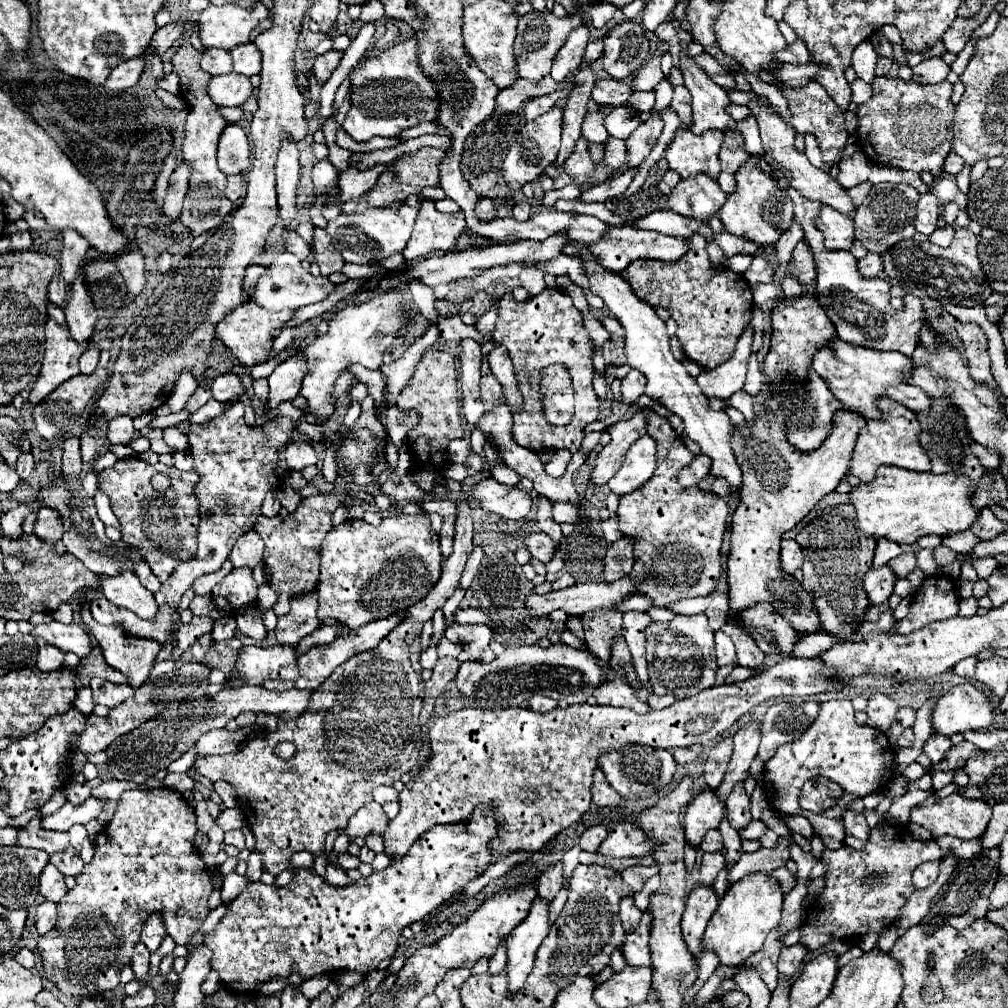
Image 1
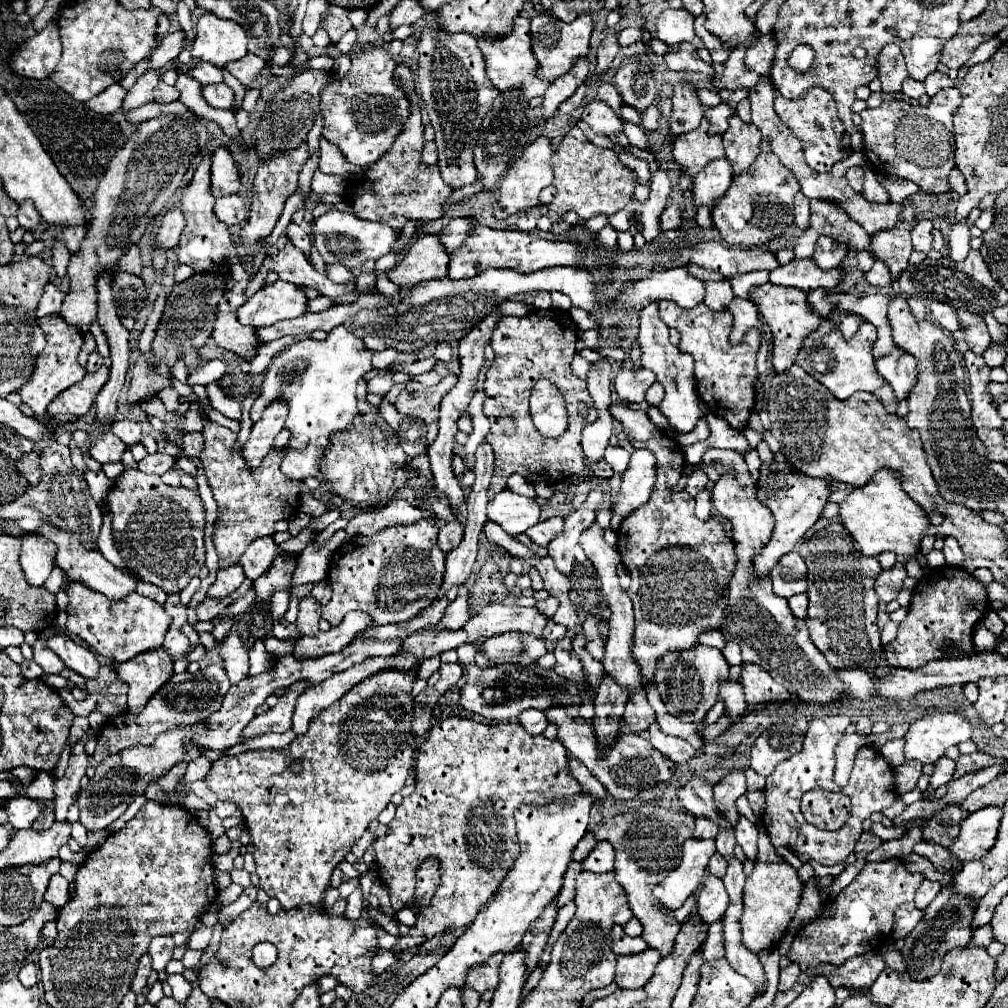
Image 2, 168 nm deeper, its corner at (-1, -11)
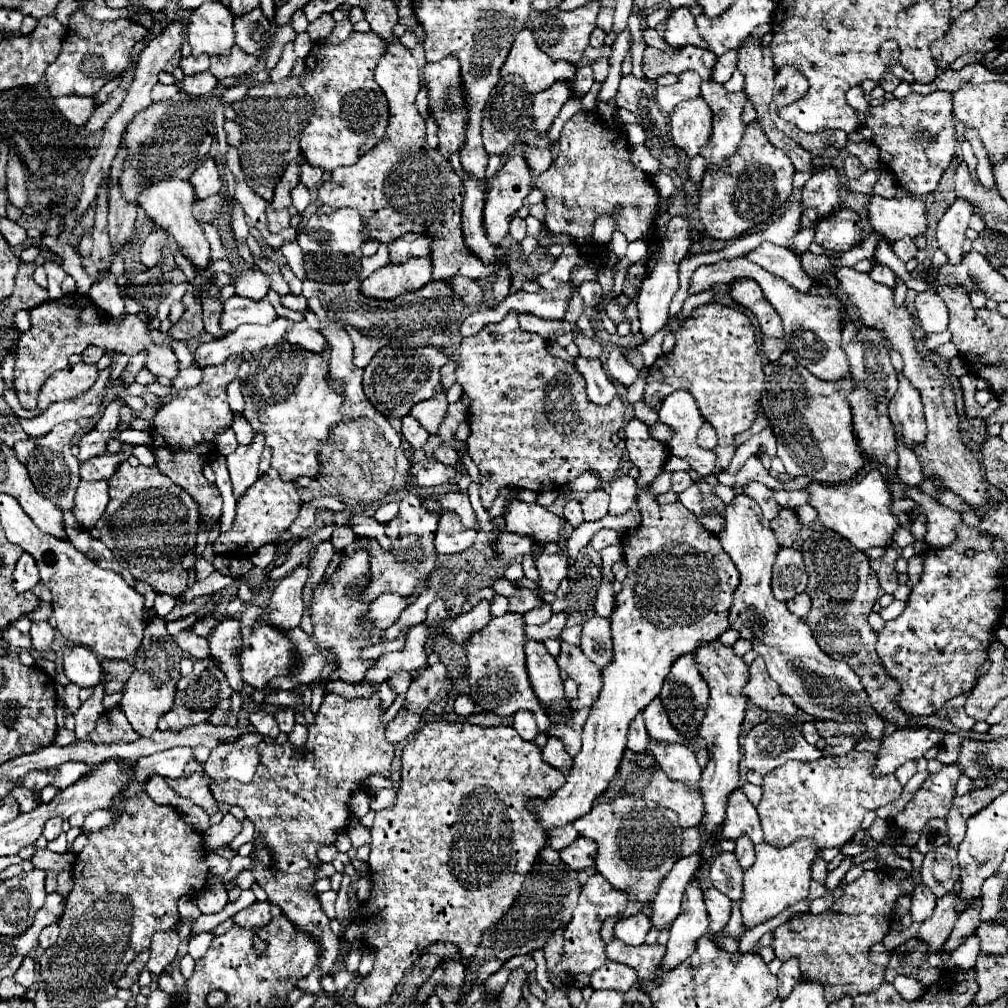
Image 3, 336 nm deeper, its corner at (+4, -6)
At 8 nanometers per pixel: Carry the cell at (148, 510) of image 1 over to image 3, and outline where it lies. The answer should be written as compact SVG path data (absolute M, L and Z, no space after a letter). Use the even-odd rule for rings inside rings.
M123 462L109 478L109 498L105 512L89 534L101 540L135 580L151 584L161 594L179 596L187 588L181 558L195 546L199 532L195 500L155 466L133 468L129 462Z

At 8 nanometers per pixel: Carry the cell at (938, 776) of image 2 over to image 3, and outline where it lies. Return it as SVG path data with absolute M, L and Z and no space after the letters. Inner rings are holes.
M943 766L939 772L923 784L915 798L899 812L893 820L893 826L903 832L921 832L931 818L947 818L947 812L953 804L955 786L961 772L957 766Z

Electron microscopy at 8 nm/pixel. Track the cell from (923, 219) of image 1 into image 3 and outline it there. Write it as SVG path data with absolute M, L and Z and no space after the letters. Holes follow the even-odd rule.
M901 238L897 242L893 242L893 252L897 254L899 260L903 262L909 262L915 258L917 254L917 246L915 246L915 240L913 238Z

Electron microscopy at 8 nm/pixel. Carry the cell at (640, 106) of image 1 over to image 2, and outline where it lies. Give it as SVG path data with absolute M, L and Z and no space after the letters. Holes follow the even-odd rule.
M590 101L582 109L582 121L586 121L598 135L618 135L624 131L624 119L620 119L613 109L602 101Z

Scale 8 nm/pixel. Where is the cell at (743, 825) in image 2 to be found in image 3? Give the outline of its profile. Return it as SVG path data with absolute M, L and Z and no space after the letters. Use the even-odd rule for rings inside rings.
M741 836L737 842L737 848L735 848L735 856L737 856L737 862L743 870L747 870L749 866L753 866L755 862L755 850L753 850L753 842L749 842L749 838Z

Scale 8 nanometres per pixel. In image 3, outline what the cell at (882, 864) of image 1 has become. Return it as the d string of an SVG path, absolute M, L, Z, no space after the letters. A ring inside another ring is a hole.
M865 870L857 880L853 880L853 882L843 886L843 894L823 914L817 914L817 916L805 914L801 918L791 918L789 922L773 928L771 936L773 936L775 956L779 960L797 958L799 964L801 964L803 978L823 984L827 1002L835 1002L835 1000L839 1000L843 996L853 996L855 998L859 994L875 992L883 984L885 966L873 966L873 962L869 960L869 950L871 950L873 944L881 942L885 938L885 934L889 932L891 914L893 914L893 906L895 906L897 898L903 896L903 894L909 894L911 890L913 890L911 880L905 880L905 882L899 884L899 882L893 880L893 876L889 872Z

